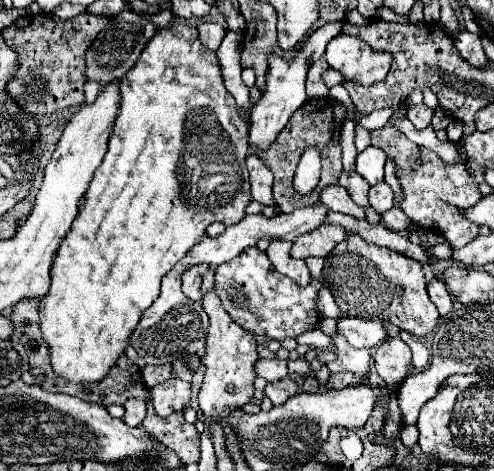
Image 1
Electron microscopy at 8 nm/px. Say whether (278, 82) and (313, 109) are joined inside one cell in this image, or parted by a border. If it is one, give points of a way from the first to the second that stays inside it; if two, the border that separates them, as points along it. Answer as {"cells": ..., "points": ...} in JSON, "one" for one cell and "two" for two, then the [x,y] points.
{"cells":"two","points":[[250,145],[255,145],[262,149],[269,148],[281,133],[281,130],[289,123],[291,116],[297,111],[297,108],[300,108],[308,100]]}

